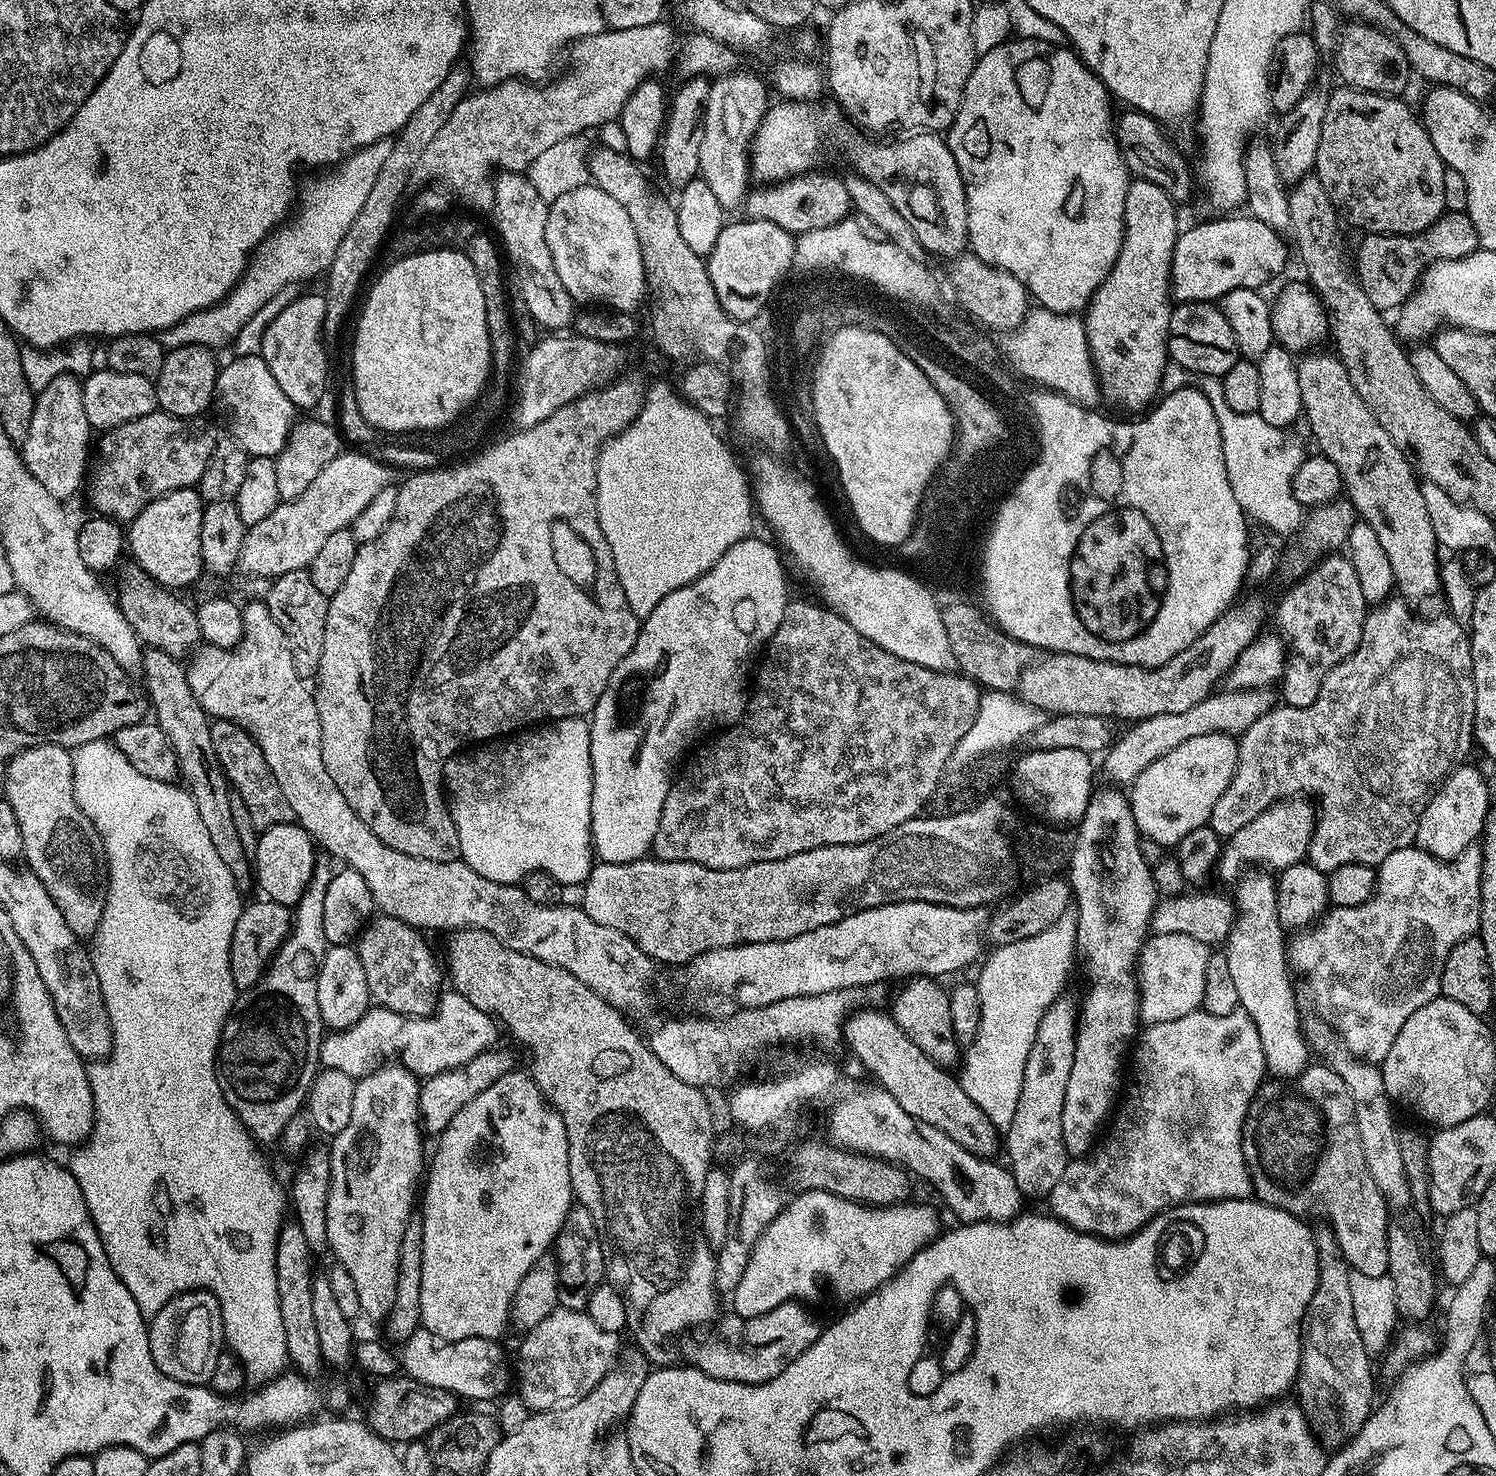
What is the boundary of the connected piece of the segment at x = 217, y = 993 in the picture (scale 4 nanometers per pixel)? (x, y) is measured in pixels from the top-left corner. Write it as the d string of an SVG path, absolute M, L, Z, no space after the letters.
M107 739L95 740L85 747L75 749L72 752L72 765L74 766L74 798L80 803L80 808L86 814L86 818L90 818L90 822L94 822L94 826L104 843L104 859L108 862L108 893L104 895L102 918L98 922L94 933L96 945L91 945L90 955L94 970L98 974L98 982L104 995L104 1001L106 1002L106 1014L110 1014L112 1055L87 1065L90 1090L92 1091L93 1098L96 1099L96 1125L93 1126L91 1134L84 1141L83 1145L73 1151L76 1153L72 1156L70 1167L74 1178L78 1182L78 1186L82 1186L84 1201L88 1203L88 1212L96 1222L96 1233L100 1235L100 1240L104 1244L106 1254L112 1259L112 1269L120 1275L120 1281L124 1283L126 1290L130 1290L130 1295L133 1297L140 1296L140 1304L148 1304L148 1312L152 1312L156 1316L158 1310L162 1306L166 1306L166 1302L170 1298L174 1298L177 1292L198 1292L203 1290L205 1292L216 1293L220 1307L224 1310L224 1338L227 1347L234 1355L239 1356L240 1361L244 1363L246 1376L249 1376L252 1380L260 1380L259 1382L268 1382L273 1379L274 1374L281 1371L280 1364L287 1365L289 1363L288 1351L286 1350L286 1334L280 1330L278 1278L274 1275L274 1246L278 1242L278 1234L282 1227L282 1219L280 1220L280 1184L278 1181L272 1180L272 1172L264 1165L263 1158L256 1156L256 1148L258 1149L257 1141L251 1139L248 1133L241 1129L240 1120L237 1116L232 1115L232 1107L224 1101L224 1095L222 1094L220 1085L216 1083L216 1049L218 1047L218 1037L220 1037L224 1029L226 1014L232 1011L234 1003L234 985L232 975L230 974L230 942L232 941L234 918L240 915L242 907L242 899L240 900L241 893L234 890L234 881L230 870L222 866L222 862L217 860L214 854L214 846L208 844L206 830L200 826L198 806L192 804L192 797L186 794L183 787L169 786L157 780L145 780L144 776L138 774L134 770L134 766L128 764L128 759L122 756L119 750L109 743Z

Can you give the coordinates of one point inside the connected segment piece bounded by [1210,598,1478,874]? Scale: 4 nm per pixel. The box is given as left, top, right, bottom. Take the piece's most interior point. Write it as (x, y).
(1382, 736)

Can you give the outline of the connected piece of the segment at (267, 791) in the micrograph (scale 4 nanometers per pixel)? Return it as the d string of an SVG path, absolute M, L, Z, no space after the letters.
M213 719L210 723L210 742L214 742L214 754L224 777L233 793L242 798L243 805L258 830L295 821L294 810L290 810L290 802L286 802L286 794L282 794L282 786L278 786L278 778L274 778L262 750L254 746L252 737L240 725L233 720Z

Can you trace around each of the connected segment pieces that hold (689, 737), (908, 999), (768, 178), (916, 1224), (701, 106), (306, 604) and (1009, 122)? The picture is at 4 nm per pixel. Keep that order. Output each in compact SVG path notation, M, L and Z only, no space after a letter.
M755 538L739 540L734 546L730 546L730 550L726 550L726 554L722 554L722 558L718 558L718 562L714 562L714 566L710 570L706 570L706 574L702 574L694 582L666 594L666 598L662 598L662 602L658 602L658 606L654 606L654 610L650 610L650 614L643 617L640 633L631 650L617 665L614 675L617 681L624 680L627 676L641 676L644 679L644 697L640 700L640 709L637 710L636 717L629 724L620 724L620 704L616 701L614 691L607 690L598 698L598 702L590 714L588 733L590 734L590 758L592 759L592 847L595 859L599 863L625 864L645 859L651 853L654 834L658 830L658 822L662 818L662 806L666 802L666 794L672 789L674 773L681 761L685 759L684 751L688 747L691 749L697 742L703 741L705 737L717 730L732 727L744 717L746 693L750 688L750 673L753 671L754 661L761 655L768 639L778 630L784 617L784 609L790 603L788 584L784 581L784 568L780 565L781 553L778 551L777 545L772 544L767 544L764 540L755 540Z
M931 976L905 979L896 992L896 1001L890 1007L890 1015L902 1034L906 1034L906 1038L910 1038L910 1042L914 1042L914 1046L918 1046L922 1054L926 1054L926 1058L930 1058L941 1068L951 1069L961 1059L962 1045L954 1034L954 1022L950 1022L949 989L940 984L943 983Z
M784 100L773 103L752 139L750 149L750 172L760 182L779 182L791 176L811 172L820 160L824 148L824 124L816 113L813 103Z
M822 1190L800 1192L793 1200L791 1197L774 1218L774 1222L764 1227L764 1233L758 1238L750 1254L750 1262L746 1262L742 1282L738 1282L738 1286L732 1291L730 1303L736 1307L733 1308L735 1315L757 1316L774 1310L788 1300L809 1302L819 1294L823 1284L834 1295L841 1296L847 1302L875 1292L877 1288L887 1284L901 1268L906 1267L914 1254L932 1243L941 1231L940 1220L930 1205L912 1203L869 1206Z
M693 76L691 78L685 79L683 81L684 85L681 86L680 89L677 90L676 93L671 93L670 96L670 103L667 105L666 108L666 119L664 122L664 135L660 137L660 146L658 149L658 161L660 160L660 168L662 171L664 171L664 176L666 179L669 180L670 183L673 184L674 188L676 190L679 190L681 188L685 188L688 183L690 183L692 180L697 179L700 174L700 167L698 166L698 157L700 152L702 151L702 134L704 133L704 123L706 122L706 106L710 102L710 90L712 89L712 80L702 77L702 76Z
M294 570L290 574L282 574L271 581L266 603L274 622L282 626L288 639L290 654L294 658L294 670L298 670L301 680L308 682L318 670L318 662L322 658L322 638L326 634L326 610L328 597L314 586L311 571Z
M1008 38L977 59L974 70L966 82L958 114L954 118L952 127L946 132L948 149L954 154L954 162L958 162L958 170L966 190L968 244L971 251L980 260L1014 274L1014 278L1018 278L1018 282L1022 282L1022 286L1028 289L1029 297L1039 307L1051 312L1083 313L1100 283L1108 277L1108 271L1114 266L1118 250L1122 246L1124 207L1130 173L1118 150L1112 104L1114 105L1114 100L1108 87L1080 61L1080 57L1071 47L1048 44L1044 40Z

